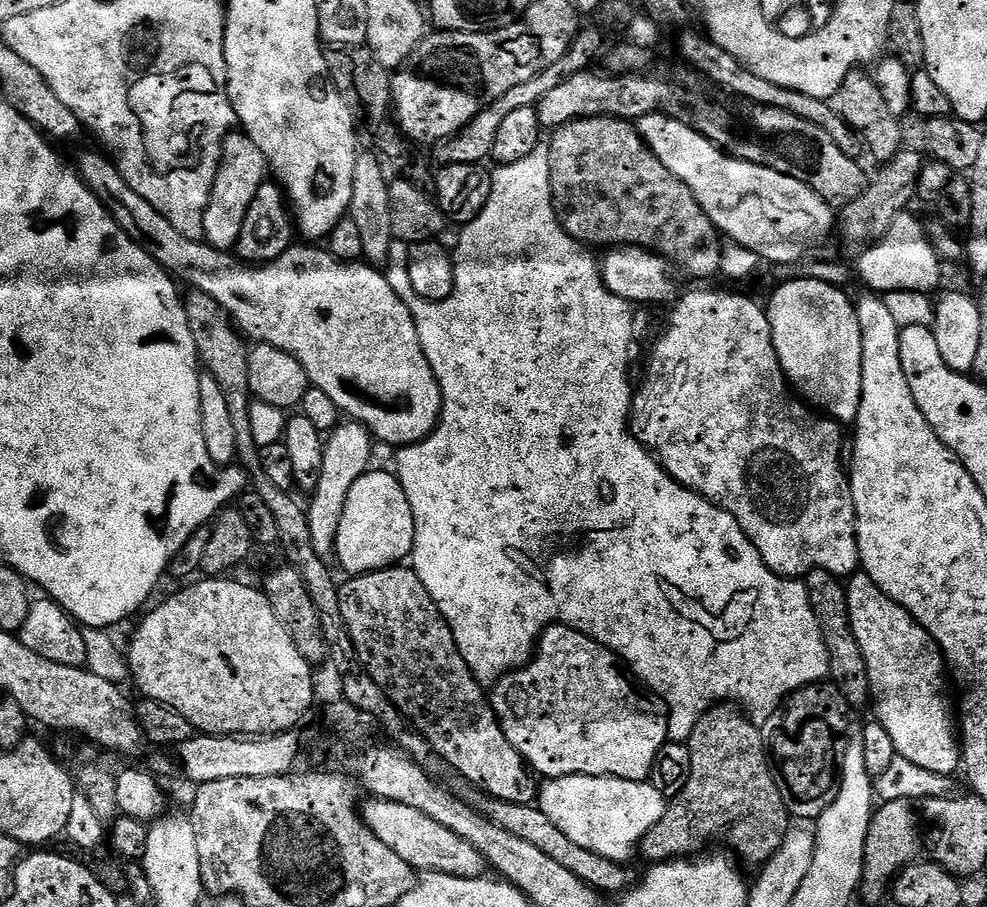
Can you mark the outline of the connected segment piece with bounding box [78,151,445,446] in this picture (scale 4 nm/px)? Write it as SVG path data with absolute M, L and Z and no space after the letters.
M103 151L100 152L84 152L80 156L78 171L80 175L84 177L86 183L88 183L88 187L91 188L101 200L107 203L113 218L115 218L125 230L135 234L145 245L151 246L154 249L156 259L164 265L169 273L177 274L176 272L185 272L186 275L193 276L193 278L200 283L197 285L207 289L207 291L211 293L211 296L213 296L228 313L231 313L231 318L238 325L241 333L247 334L248 336L249 334L252 335L254 338L253 341L269 344L278 350L286 350L286 354L294 354L297 356L304 368L307 369L311 383L315 385L315 387L326 391L327 394L330 394L345 417L351 418L353 421L359 421L361 424L367 426L371 435L375 437L377 441L385 440L388 444L396 444L395 446L407 446L416 444L419 440L425 440L426 437L436 429L436 425L440 423L440 415L444 410L444 392L440 389L438 378L434 374L434 370L422 350L418 326L412 316L412 311L409 310L404 299L392 289L387 275L385 275L379 267L369 266L364 262L345 262L343 260L338 260L332 255L331 251L324 249L323 252L320 246L308 246L312 248L293 246L289 248L288 251L283 252L278 259L271 260L269 264L253 266L237 258L231 251L216 248L204 240L186 238L186 234L182 234L182 230L175 228L161 212L154 210L154 206L150 202L146 202L146 198L142 198L142 194L138 194L138 190L134 190L130 187L126 182L126 178L120 172L119 167L117 167Z

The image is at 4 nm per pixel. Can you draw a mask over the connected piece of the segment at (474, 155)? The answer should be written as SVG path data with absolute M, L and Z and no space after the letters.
M585 27L576 35L576 40L566 50L566 54L562 54L562 58L558 58L558 62L554 62L554 66L542 70L542 74L534 74L534 78L530 78L530 82L522 82L522 86L514 86L514 90L502 94L502 98L498 98L498 102L486 106L486 110L482 110L482 114L475 116L458 135L451 136L449 140L439 141L435 145L437 160L435 160L435 163L440 166L445 164L484 164L491 157L494 150L494 142L498 139L498 130L501 129L502 122L514 110L536 108L540 100L546 98L546 94L550 94L550 90L555 90L557 86L562 86L562 82L574 78L574 74L587 72L595 65L592 63L595 62L596 55L600 51L601 55L606 48L604 36L599 32L601 29L596 28Z

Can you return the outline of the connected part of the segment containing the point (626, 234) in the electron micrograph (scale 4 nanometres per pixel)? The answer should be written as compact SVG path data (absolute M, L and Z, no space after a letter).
M587 116L572 120L551 133L550 170L552 171L552 199L559 209L564 229L585 246L631 246L646 248L671 258L692 276L704 280L721 271L725 249L720 246L721 233L716 231L712 219L702 210L698 198L648 148L639 127L628 118L619 116Z

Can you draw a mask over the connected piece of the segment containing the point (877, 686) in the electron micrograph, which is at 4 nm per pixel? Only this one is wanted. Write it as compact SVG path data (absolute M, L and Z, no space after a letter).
M860 570L847 581L848 613L852 632L858 638L858 646L866 658L868 677L872 687L871 699L876 700L875 719L890 734L899 755L910 758L916 766L922 766L934 774L951 777L962 768L962 740L958 735L958 720L954 715L954 700L948 697L950 680L946 675L946 661L939 644L900 603L886 595L868 573Z

